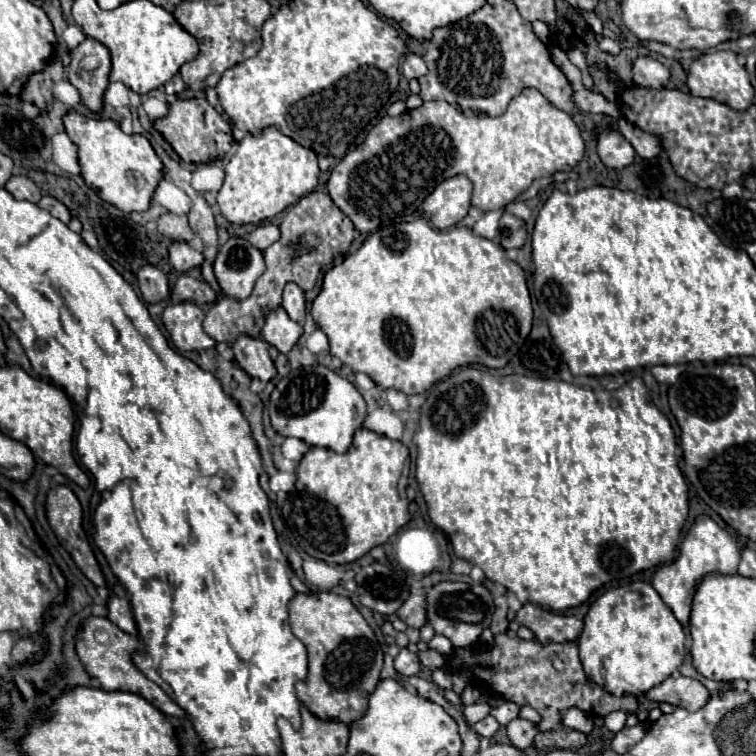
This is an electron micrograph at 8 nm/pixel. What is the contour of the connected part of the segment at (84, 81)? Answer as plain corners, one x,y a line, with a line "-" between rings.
84,38
74,50
70,50
70,64
66,68
68,82
78,90
82,104
92,112
102,110
104,90
110,74
110,52
94,38

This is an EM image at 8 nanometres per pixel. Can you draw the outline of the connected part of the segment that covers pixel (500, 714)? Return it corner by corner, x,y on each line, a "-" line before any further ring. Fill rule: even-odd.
504,702
502,706
498,708
492,708
490,712
500,724
508,724
510,720
514,720
518,714
520,714
520,704
514,704
514,702

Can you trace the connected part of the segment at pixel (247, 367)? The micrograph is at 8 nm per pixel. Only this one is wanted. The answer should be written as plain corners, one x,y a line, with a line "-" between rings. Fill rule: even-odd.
248,334
236,336
232,344
236,362
240,364
240,368
252,378
260,378
262,382
270,382
276,376
276,368
274,368
274,362
270,360
268,348
270,344
266,340
252,338

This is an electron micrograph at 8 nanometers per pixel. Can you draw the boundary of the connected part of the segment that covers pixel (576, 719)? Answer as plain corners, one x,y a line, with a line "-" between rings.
568,708
562,712
562,724
566,728
572,728
572,730
580,730
584,734
590,734
592,732
592,718
578,710
578,708

